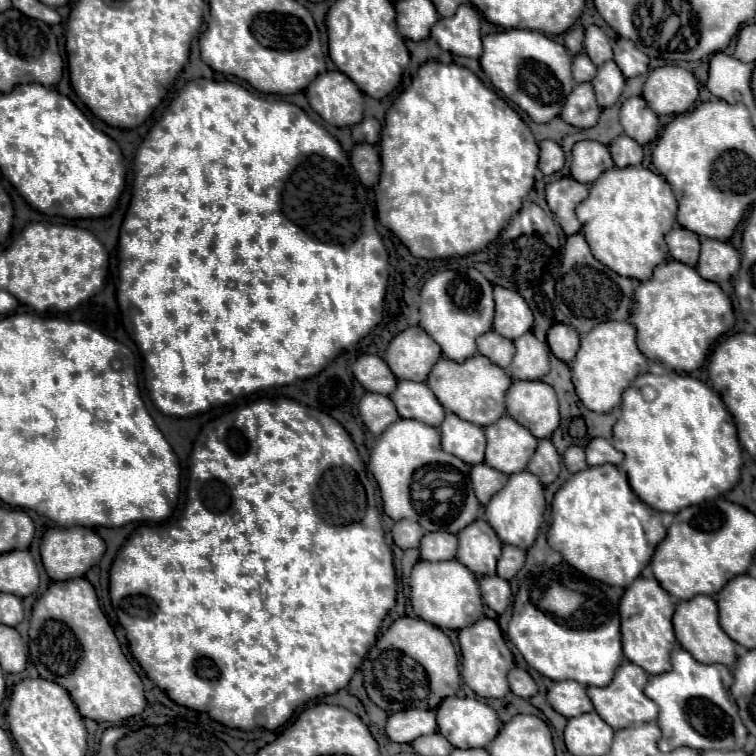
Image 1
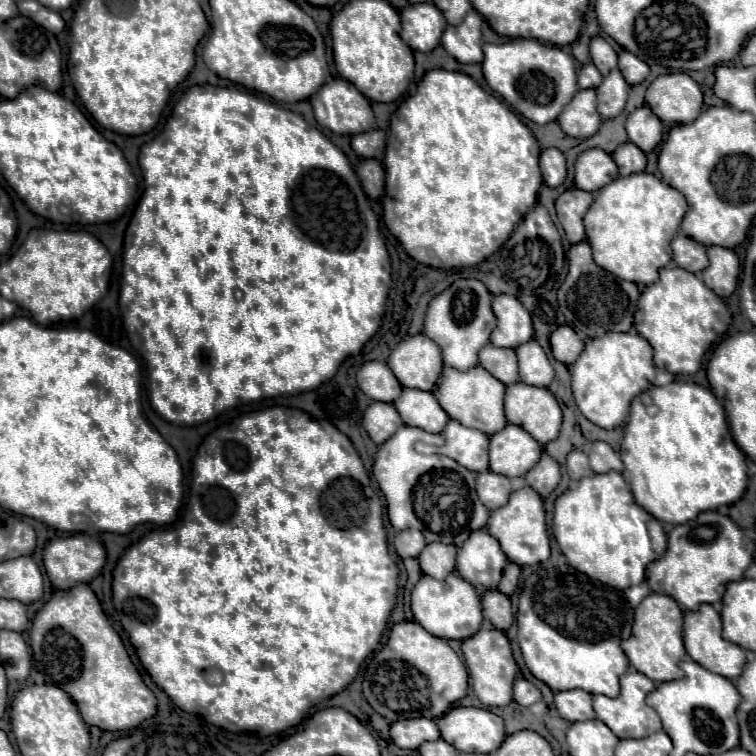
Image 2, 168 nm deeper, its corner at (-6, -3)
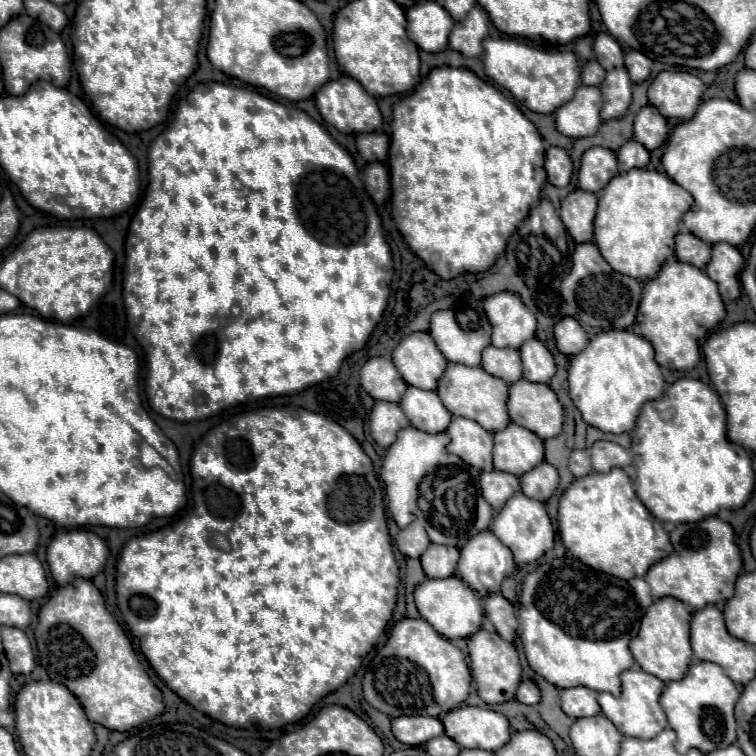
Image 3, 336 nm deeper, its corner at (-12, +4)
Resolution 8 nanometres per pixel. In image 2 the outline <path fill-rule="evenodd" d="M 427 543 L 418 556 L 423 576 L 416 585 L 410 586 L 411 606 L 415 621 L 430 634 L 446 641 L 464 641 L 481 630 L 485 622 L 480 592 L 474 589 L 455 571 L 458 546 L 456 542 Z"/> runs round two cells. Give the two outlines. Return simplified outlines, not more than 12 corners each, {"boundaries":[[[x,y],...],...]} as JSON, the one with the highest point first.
{"boundaries":[[[427,543],[417,559],[423,575],[444,580],[455,571],[458,546]],[[454,571],[410,586],[415,621],[446,641],[485,622],[480,592]]]}

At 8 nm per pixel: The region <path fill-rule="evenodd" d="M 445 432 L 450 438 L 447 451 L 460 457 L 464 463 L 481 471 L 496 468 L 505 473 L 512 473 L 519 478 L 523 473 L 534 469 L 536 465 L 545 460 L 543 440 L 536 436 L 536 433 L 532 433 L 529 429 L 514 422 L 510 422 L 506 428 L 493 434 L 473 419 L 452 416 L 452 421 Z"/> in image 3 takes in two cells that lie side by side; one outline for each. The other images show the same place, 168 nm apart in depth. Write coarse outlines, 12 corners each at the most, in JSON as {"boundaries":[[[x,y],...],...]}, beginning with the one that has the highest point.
{"boundaries":[[[452,416],[448,452],[475,469],[494,470],[491,431]],[[514,422],[493,434],[493,466],[518,478],[545,460]]]}

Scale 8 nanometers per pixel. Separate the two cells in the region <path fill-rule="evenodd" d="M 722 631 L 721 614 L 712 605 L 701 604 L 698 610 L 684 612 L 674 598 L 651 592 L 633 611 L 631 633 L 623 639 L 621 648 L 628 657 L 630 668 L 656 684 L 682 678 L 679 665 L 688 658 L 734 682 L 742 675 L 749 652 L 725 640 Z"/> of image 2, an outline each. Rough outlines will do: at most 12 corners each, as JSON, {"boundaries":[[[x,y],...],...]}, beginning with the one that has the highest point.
{"boundaries":[[[651,592],[621,643],[656,684],[683,677],[680,605]],[[712,605],[684,612],[687,657],[734,682],[749,652],[725,640]]]}

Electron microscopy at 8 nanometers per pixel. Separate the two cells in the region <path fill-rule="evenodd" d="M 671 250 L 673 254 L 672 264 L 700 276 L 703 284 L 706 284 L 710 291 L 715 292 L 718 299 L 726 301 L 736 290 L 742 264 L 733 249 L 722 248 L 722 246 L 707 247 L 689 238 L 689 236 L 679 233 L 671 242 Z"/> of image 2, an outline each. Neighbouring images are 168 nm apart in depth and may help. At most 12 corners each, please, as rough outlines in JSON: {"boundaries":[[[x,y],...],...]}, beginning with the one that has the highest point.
{"boundaries":[[[684,234],[671,242],[672,264],[697,276],[709,265],[707,246]],[[707,247],[700,277],[718,299],[736,290],[742,264],[733,249]]]}

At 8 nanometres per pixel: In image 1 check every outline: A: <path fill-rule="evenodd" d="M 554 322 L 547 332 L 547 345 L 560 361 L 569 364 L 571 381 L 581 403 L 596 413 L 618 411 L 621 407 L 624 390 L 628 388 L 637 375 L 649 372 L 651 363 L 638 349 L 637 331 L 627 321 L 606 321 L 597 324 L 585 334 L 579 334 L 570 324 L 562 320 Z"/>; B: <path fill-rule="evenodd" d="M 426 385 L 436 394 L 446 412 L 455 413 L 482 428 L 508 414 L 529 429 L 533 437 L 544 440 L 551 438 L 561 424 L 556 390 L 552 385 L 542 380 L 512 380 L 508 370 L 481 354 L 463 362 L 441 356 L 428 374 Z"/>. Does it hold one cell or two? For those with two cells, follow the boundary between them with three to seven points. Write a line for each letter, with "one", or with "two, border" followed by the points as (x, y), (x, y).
A: two, border (581, 334), (575, 356), (568, 363)
B: two, border (513, 380), (505, 392), (504, 404), (507, 413)

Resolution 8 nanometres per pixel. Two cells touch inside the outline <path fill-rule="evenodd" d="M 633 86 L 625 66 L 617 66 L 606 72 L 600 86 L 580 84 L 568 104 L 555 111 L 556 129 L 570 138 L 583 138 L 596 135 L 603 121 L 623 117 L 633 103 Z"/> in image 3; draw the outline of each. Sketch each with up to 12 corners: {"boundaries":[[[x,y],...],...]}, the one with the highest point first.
{"boundaries":[[[625,66],[606,72],[599,86],[603,121],[623,117],[633,103]],[[580,84],[555,111],[570,138],[596,135],[604,100],[599,86]]]}

